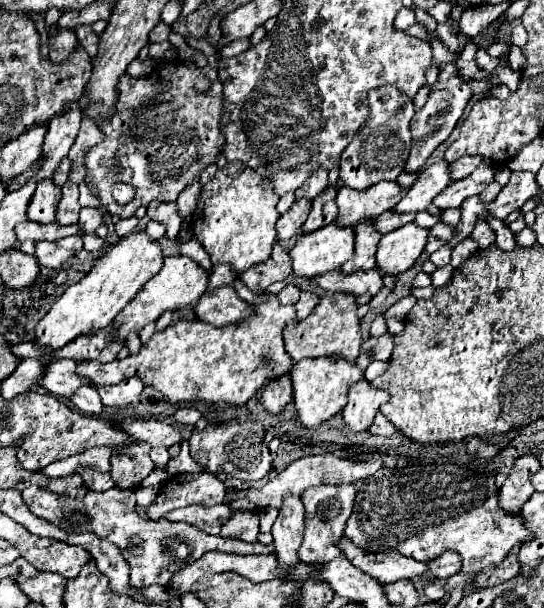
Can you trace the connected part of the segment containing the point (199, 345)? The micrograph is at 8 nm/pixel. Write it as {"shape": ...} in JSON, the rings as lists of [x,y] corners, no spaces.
{"shape":[[[278,295],[254,305],[254,315],[240,323],[224,327],[206,327],[204,321],[178,319],[140,347],[136,355],[116,359],[110,363],[80,361],[76,375],[94,385],[116,385],[124,377],[140,377],[146,385],[162,391],[172,403],[204,401],[204,403],[232,403],[244,405],[264,385],[290,371],[292,359],[284,349],[282,329],[286,321],[296,319],[294,305],[280,305]]]}

